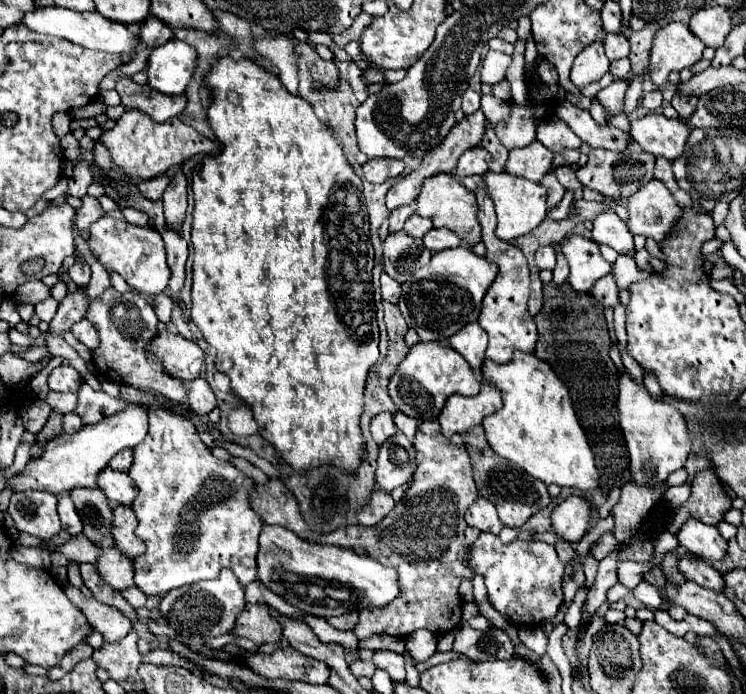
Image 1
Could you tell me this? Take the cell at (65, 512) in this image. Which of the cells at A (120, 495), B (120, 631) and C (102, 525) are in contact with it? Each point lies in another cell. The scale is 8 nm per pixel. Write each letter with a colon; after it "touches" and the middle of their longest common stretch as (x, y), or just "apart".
A: apart
B: apart
C: touches (76, 512)

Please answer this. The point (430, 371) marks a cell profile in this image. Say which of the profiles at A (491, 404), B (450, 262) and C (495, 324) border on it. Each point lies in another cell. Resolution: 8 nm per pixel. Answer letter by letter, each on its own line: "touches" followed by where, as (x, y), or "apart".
A: touches (462, 395)
B: touches (434, 340)
C: apart

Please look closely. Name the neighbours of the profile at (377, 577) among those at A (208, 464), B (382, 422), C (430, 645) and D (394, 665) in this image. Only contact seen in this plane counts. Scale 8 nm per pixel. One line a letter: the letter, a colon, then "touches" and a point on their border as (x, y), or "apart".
A: touches (258, 550)
B: apart
C: apart
D: apart

